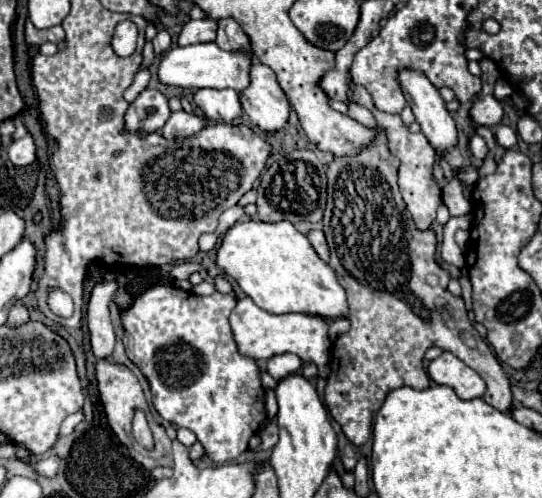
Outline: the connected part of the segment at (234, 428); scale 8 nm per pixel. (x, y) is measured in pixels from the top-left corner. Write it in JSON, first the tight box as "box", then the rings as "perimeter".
{"box":[122,285,266,463],"perimeter":[[[154,285],[144,291],[132,303],[132,307],[122,311],[122,341],[126,347],[126,355],[148,379],[156,411],[172,425],[190,429],[202,443],[206,457],[216,463],[226,463],[246,453],[250,437],[256,435],[260,425],[266,421],[260,367],[254,359],[244,359],[236,351],[236,343],[232,339],[228,317],[236,303],[236,293],[224,295],[216,291],[210,297],[200,297],[172,285]]]}

